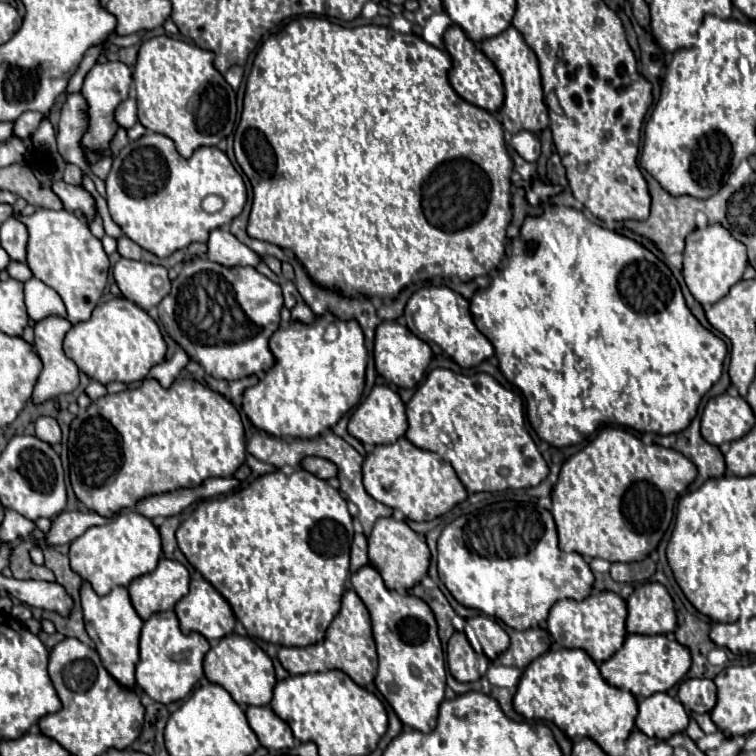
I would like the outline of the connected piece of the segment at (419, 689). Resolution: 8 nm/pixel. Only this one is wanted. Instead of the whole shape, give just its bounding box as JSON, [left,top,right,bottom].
[350,565,446,733]

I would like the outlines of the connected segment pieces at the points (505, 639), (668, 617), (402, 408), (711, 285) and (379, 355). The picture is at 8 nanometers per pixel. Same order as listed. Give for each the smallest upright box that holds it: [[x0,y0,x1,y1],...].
[[464,615,510,659],[626,581,676,635],[348,385,408,443],[682,223,748,305],[374,321,432,389]]

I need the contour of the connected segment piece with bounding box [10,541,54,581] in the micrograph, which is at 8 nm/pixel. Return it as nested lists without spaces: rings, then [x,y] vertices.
[[[20,541],[20,545],[14,549],[12,553],[12,561],[10,561],[10,569],[12,569],[12,577],[14,579],[42,579],[42,581],[54,581],[54,573],[46,567],[38,567],[30,561],[28,551],[32,549],[32,545],[28,541]]]

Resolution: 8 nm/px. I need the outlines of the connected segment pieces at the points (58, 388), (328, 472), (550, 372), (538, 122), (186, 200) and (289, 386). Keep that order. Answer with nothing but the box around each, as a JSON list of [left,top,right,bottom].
[[32,315,78,403],[302,457,338,479],[470,205,728,447],[482,25,548,133],[106,131,246,257],[242,313,368,439]]

